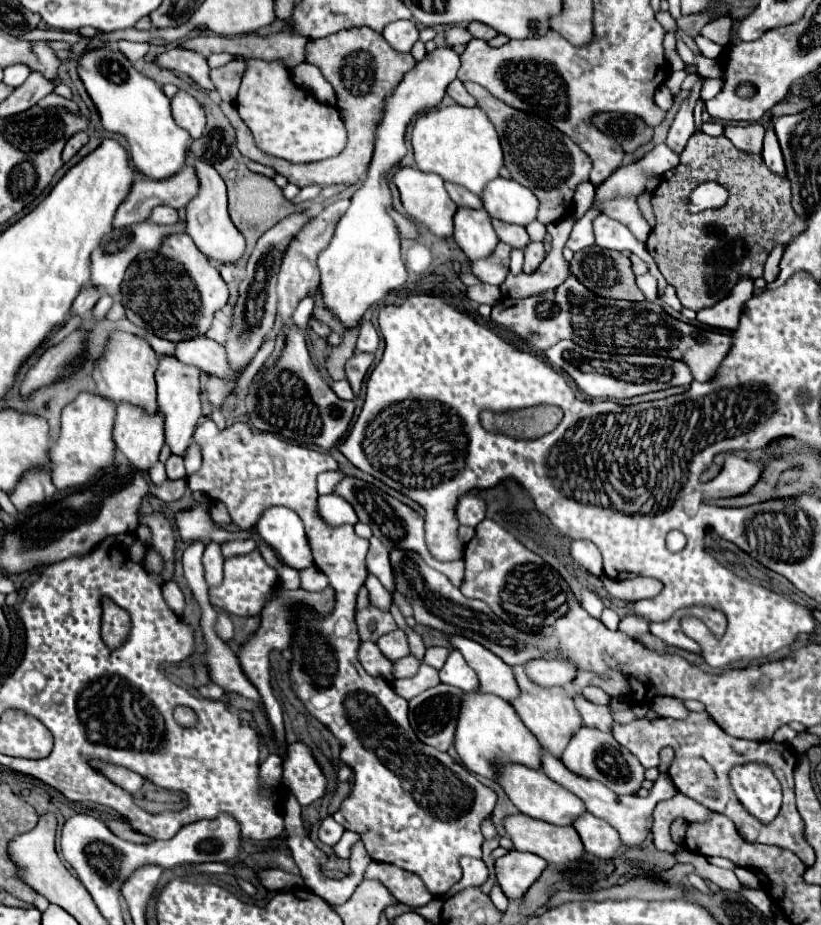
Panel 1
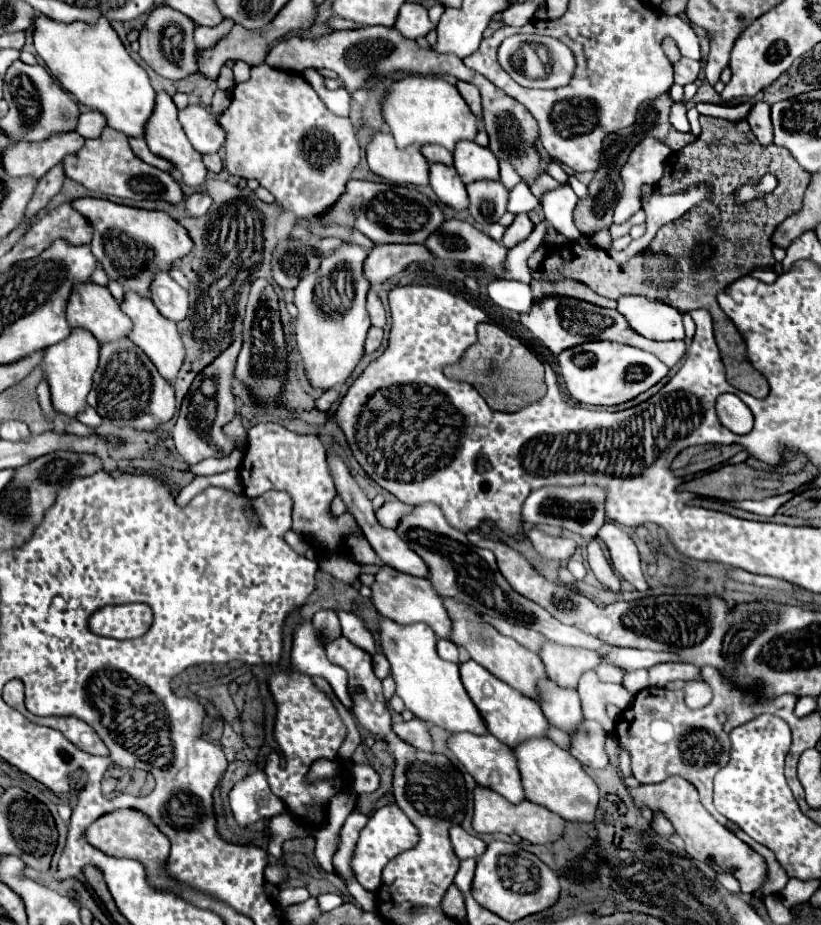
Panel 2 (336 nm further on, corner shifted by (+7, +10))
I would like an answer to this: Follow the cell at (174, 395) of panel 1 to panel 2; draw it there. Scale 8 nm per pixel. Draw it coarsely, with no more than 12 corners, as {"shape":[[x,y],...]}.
{"shape":[[124,291],[128,337],[174,381],[184,361],[176,323],[150,297]]}

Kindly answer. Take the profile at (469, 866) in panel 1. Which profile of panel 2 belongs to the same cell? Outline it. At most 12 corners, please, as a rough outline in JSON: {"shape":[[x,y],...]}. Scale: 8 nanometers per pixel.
{"shape":[[460,825],[450,829],[450,841],[460,859],[476,859],[486,849],[480,837]]}

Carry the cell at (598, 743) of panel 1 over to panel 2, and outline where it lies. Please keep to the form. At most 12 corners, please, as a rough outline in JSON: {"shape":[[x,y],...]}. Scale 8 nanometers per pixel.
{"shape":[[540,681],[548,723],[570,735],[584,719],[576,689]]}

